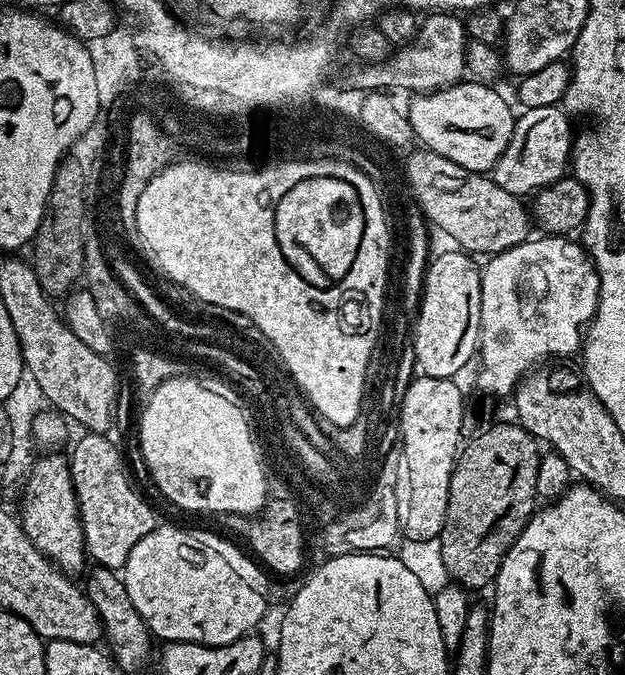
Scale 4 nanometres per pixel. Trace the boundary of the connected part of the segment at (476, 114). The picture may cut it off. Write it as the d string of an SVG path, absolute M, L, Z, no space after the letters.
M459 82L427 94L416 94L406 115L415 139L425 149L437 152L466 170L491 173L512 137L512 108L486 84Z

